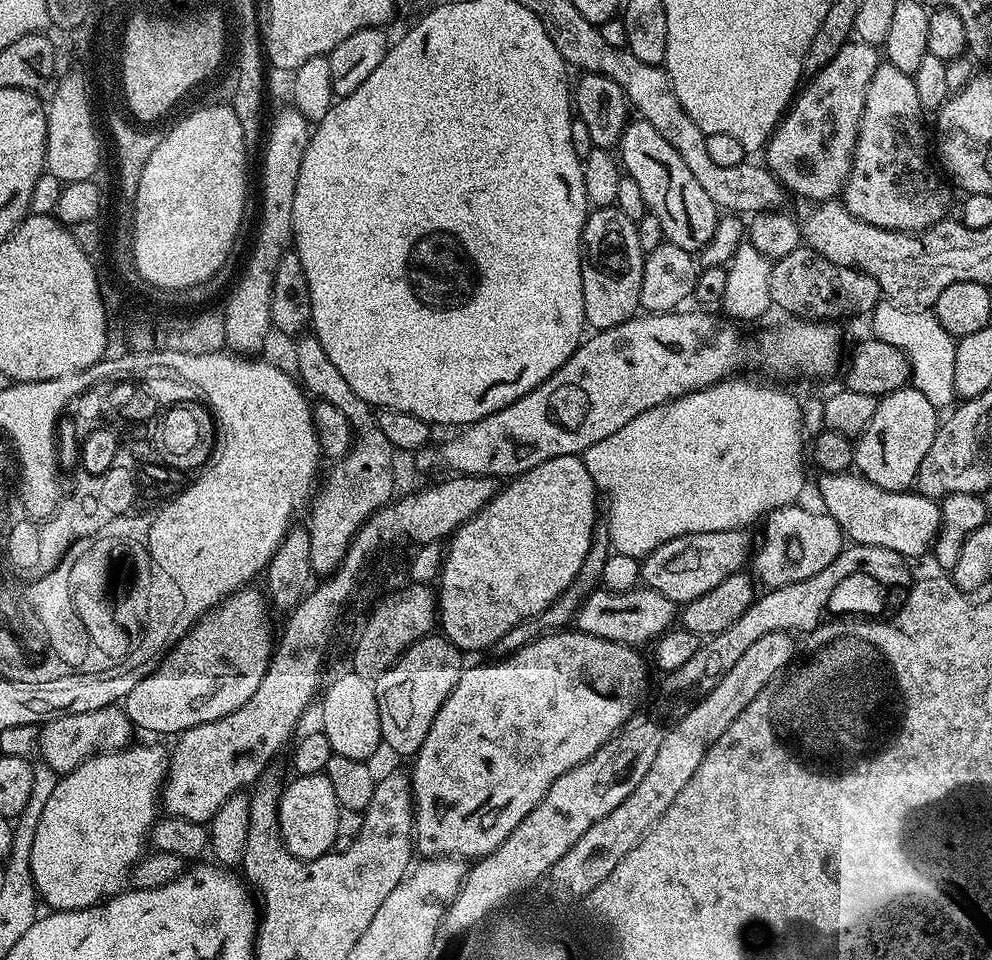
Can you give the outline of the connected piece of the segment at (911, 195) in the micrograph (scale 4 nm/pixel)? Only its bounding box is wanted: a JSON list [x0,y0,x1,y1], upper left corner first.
[842,62,952,232]

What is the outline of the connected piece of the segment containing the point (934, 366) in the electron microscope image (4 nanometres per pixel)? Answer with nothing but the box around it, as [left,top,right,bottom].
[871,302,957,410]

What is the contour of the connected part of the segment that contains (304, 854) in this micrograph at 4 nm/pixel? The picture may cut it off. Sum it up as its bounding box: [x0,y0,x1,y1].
[278,772,342,860]

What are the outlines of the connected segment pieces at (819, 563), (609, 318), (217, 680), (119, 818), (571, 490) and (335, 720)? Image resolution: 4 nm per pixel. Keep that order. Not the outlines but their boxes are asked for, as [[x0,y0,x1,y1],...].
[[750,507,846,589],[580,206,645,330],[122,586,274,736],[30,742,169,912],[438,456,598,654],[319,670,382,761]]

